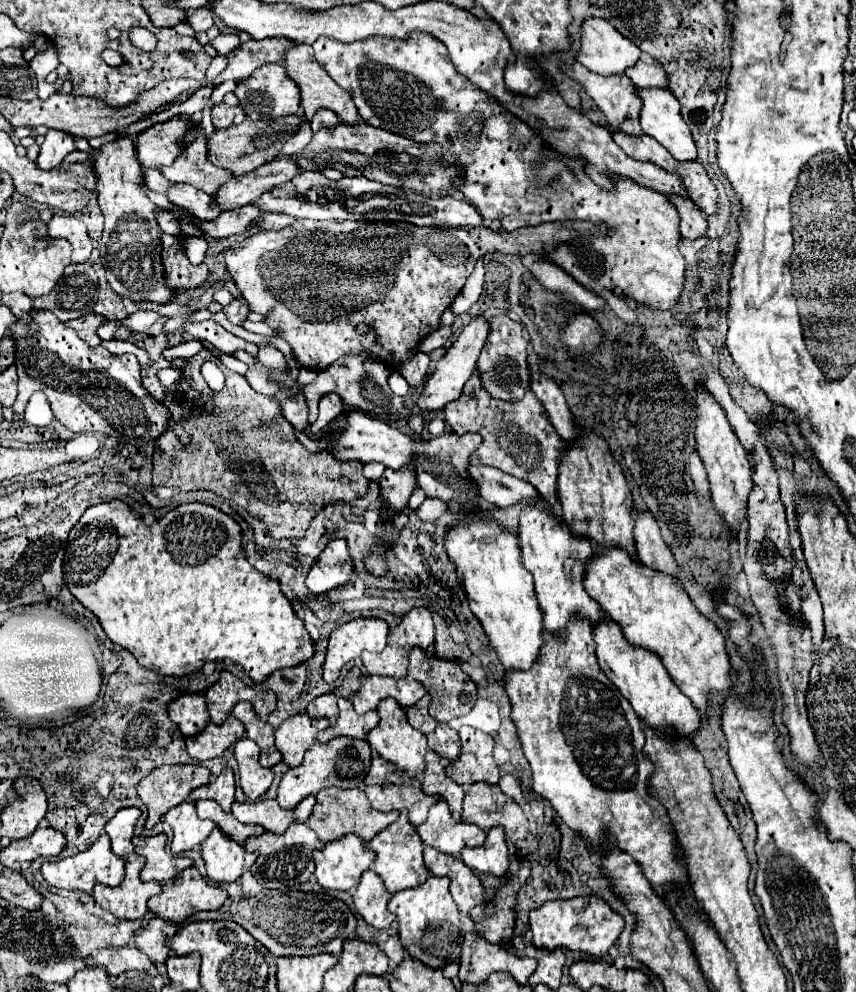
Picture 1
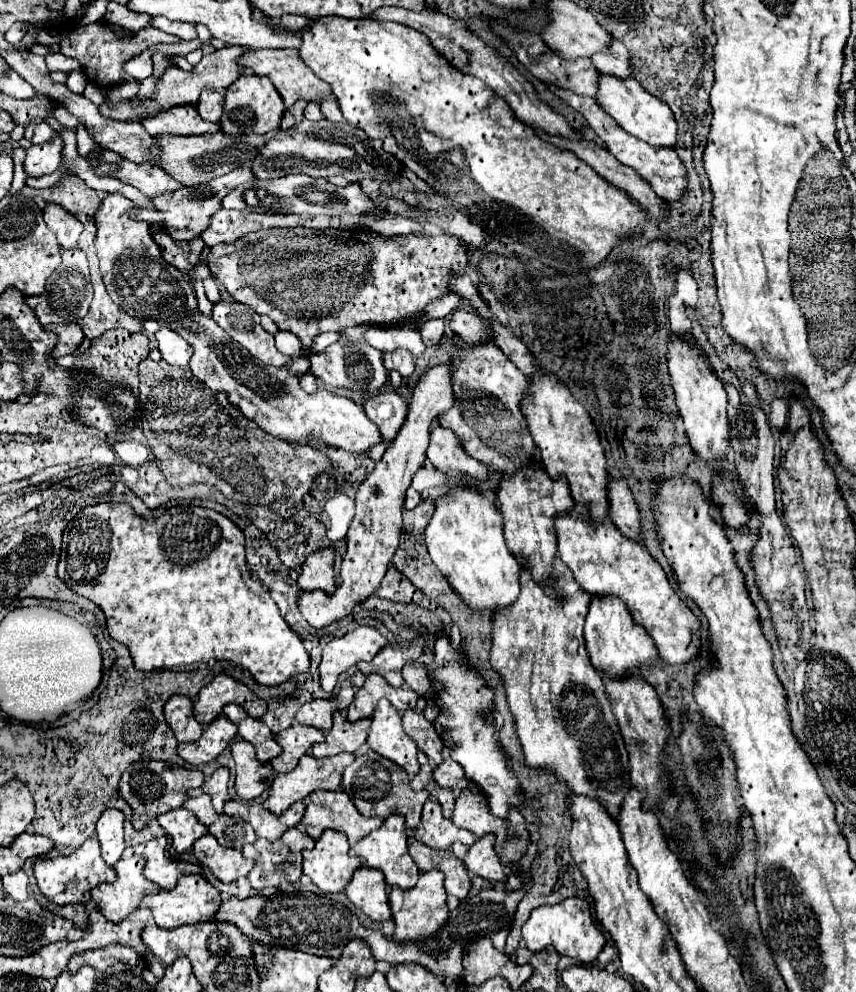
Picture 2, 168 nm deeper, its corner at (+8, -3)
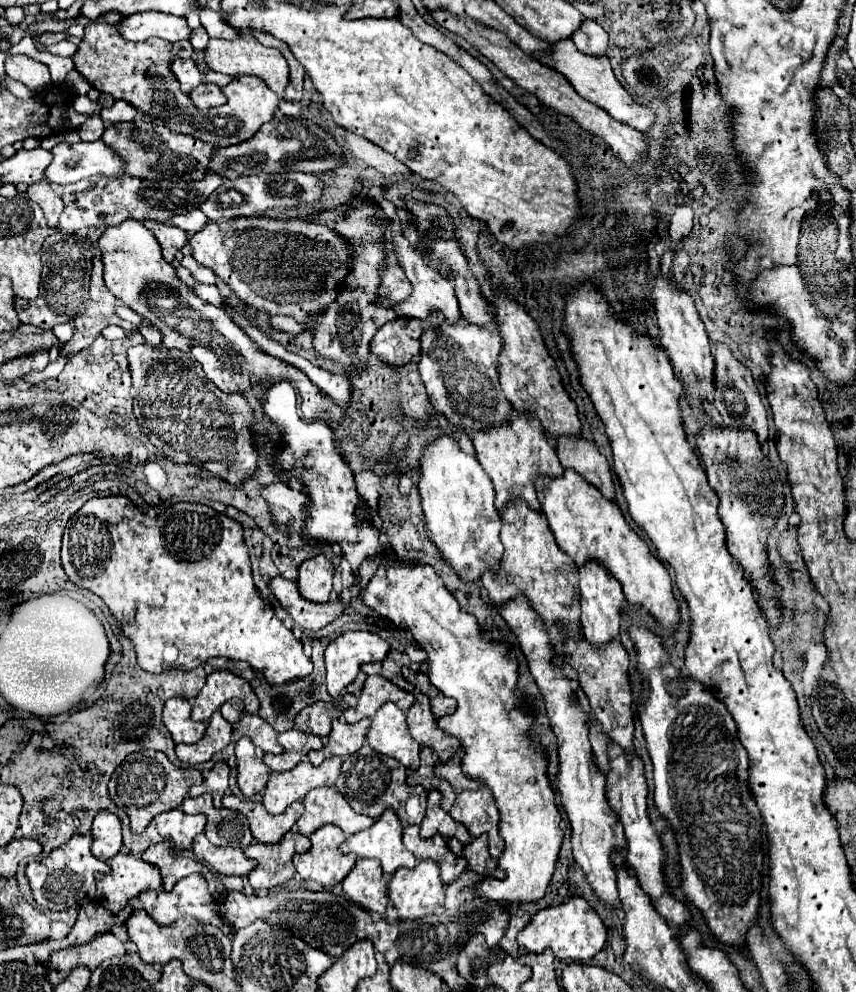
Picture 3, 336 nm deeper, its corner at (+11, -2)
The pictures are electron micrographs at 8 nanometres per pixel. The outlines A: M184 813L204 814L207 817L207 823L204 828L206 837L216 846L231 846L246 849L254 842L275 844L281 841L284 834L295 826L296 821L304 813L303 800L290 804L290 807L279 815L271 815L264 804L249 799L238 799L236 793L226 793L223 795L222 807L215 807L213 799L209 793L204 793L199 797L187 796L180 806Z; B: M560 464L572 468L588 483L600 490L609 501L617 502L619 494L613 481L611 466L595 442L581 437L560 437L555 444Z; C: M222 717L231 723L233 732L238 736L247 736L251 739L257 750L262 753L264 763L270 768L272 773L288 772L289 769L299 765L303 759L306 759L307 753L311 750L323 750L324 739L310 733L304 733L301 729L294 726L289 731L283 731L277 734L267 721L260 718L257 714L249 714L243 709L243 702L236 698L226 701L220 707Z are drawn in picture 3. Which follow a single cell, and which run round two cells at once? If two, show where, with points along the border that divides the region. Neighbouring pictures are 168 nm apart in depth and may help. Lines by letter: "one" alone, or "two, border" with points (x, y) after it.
A: two, border (222, 806), (231, 810), (237, 810), (243, 814), (254, 841)
B: one
C: two, border (277, 734), (276, 740), (282, 750), (278, 753), (266, 752), (262, 754)

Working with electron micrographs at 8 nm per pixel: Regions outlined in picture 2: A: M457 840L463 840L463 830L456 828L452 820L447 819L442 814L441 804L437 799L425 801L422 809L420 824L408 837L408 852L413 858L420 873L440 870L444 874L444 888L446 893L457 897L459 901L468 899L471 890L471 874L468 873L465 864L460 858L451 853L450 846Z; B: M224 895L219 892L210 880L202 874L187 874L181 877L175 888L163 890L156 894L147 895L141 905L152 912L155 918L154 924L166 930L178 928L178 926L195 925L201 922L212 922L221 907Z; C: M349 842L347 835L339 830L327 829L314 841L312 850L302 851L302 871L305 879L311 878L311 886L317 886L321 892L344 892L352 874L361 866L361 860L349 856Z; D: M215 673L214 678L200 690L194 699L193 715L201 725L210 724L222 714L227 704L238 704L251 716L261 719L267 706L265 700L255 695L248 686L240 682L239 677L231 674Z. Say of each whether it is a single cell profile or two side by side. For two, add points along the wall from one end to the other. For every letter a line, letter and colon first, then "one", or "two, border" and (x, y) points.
A: two, border (413, 833), (419, 841), (431, 847), (449, 849)
B: one
C: one
D: one

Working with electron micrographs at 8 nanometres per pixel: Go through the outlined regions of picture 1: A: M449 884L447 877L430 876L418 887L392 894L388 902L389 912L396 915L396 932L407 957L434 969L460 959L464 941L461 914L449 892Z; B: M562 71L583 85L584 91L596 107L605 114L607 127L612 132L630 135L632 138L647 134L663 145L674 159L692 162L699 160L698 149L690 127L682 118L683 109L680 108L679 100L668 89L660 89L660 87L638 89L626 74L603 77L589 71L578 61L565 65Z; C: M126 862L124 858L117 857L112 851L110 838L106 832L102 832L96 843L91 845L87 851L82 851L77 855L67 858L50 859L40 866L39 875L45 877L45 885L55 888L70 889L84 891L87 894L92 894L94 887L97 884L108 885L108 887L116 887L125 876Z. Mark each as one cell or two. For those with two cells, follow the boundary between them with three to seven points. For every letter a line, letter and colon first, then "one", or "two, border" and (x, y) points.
A: one
B: two, border (637, 88), (636, 91), (642, 101), (642, 107), (639, 111), (639, 125), (644, 133)
C: one

